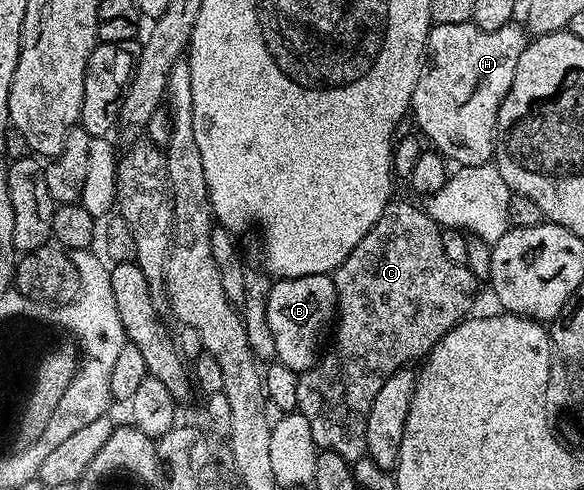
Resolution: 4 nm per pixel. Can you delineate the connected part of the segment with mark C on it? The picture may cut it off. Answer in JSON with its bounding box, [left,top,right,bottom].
[296,199,479,462]

